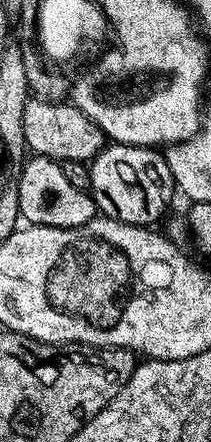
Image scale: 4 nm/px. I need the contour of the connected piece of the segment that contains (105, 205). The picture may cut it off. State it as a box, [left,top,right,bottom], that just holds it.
[90,144,177,226]

